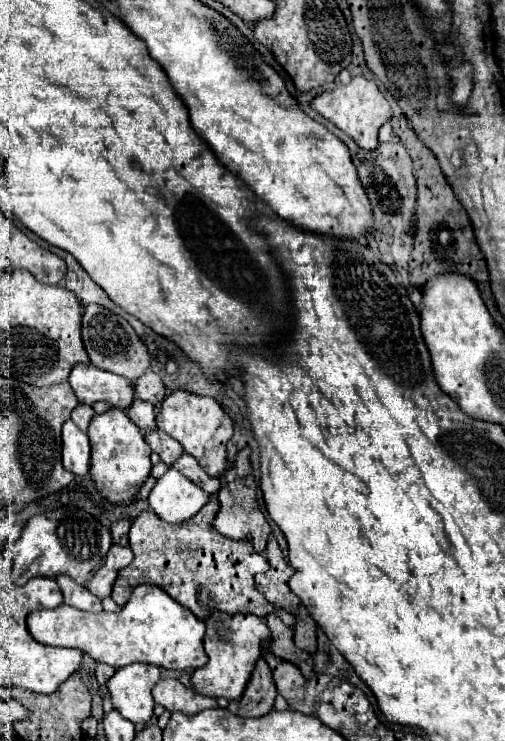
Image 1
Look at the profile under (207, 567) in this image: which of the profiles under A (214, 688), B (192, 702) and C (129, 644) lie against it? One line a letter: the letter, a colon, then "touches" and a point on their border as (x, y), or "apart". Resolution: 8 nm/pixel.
A: touches (234, 614)
B: apart
C: touches (167, 595)

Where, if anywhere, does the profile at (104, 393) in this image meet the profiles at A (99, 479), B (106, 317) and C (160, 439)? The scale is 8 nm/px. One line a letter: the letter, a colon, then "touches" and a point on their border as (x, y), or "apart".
A: touches (118, 407)
B: touches (112, 373)
C: apart

